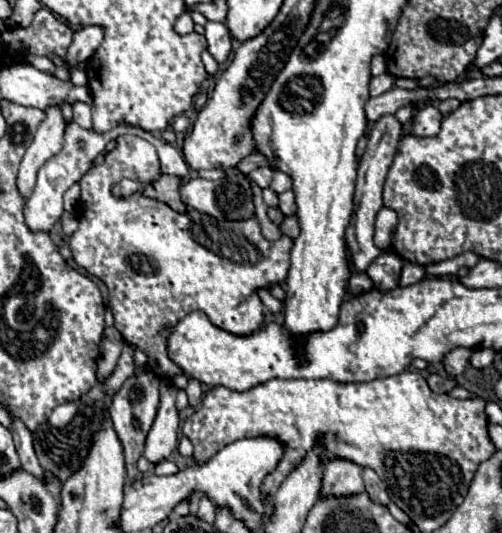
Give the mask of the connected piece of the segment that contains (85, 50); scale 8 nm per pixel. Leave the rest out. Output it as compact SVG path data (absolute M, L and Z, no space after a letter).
M97 24L89 26L89 28L81 28L73 36L73 44L69 46L65 62L67 64L77 64L77 62L89 60L91 54L101 44L101 40L103 40L103 32L101 32L101 28L97 28Z

